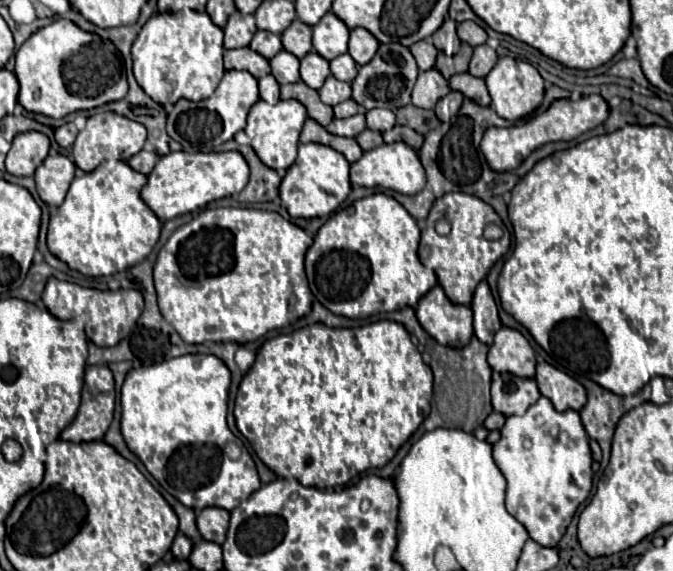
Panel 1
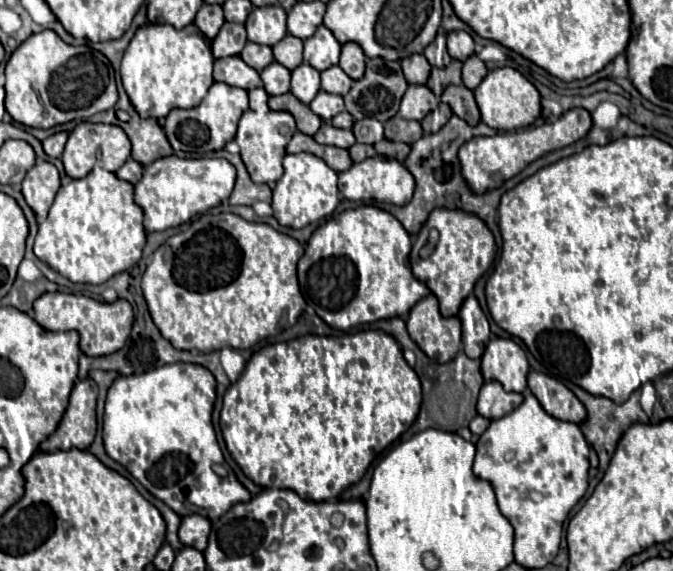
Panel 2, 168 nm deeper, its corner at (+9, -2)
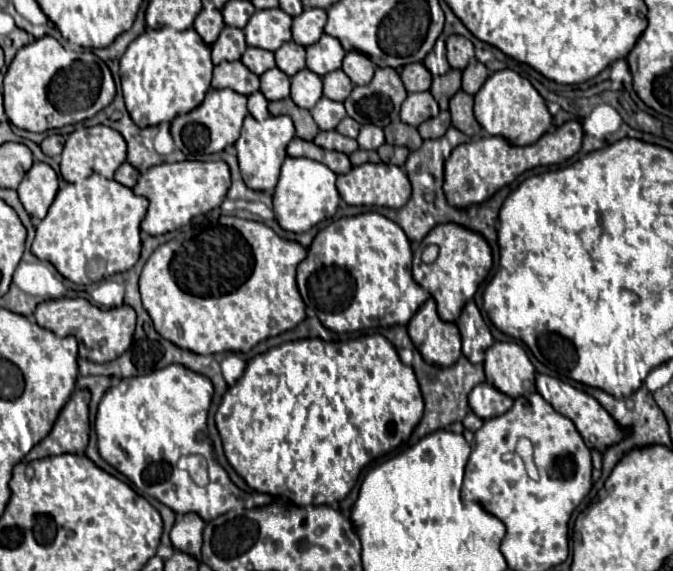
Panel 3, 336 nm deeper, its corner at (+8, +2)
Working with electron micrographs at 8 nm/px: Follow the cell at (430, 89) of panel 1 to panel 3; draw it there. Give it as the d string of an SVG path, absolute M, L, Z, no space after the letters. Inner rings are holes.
M421 91L421 93L409 93L407 99L401 105L401 121L409 123L409 125L421 125L425 119L439 115L439 105L433 99L433 95L429 91Z

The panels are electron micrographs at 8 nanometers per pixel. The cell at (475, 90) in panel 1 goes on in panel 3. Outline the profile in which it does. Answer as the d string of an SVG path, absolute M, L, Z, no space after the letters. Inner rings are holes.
M459 89L449 101L449 111L451 111L451 121L459 131L467 133L469 137L477 137L481 133L481 125L473 115L473 95Z

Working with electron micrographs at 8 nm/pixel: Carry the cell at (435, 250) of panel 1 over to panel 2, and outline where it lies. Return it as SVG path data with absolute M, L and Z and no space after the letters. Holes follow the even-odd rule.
M434 209L430 213L428 221L424 223L422 231L418 233L418 239L412 247L410 267L412 267L414 277L418 281L426 283L426 287L436 295L442 317L454 317L454 315L458 315L462 301L474 291L474 283L494 263L494 257L496 257L494 237L480 217L476 217L472 213L464 213L460 209ZM430 229L440 231L440 241L430 257L420 259L420 255L416 255L416 253L428 241Z

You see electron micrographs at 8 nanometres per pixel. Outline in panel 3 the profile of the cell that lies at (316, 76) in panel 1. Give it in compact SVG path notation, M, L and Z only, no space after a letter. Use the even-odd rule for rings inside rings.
M301 69L297 75L291 77L291 99L303 107L311 109L323 95L321 77L309 69Z

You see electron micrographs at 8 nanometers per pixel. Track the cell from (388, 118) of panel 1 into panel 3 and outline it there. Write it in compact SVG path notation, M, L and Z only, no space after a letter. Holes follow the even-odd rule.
M371 123L363 125L359 131L359 137L357 137L357 143L361 149L377 149L383 145L383 141L385 141L383 129L377 125L371 125Z

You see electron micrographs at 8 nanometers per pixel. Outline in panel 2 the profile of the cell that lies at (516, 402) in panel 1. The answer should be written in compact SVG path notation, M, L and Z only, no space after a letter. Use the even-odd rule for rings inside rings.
M490 381L480 389L476 409L486 419L500 419L506 413L512 413L522 401L524 397L520 393L508 393L498 381Z

